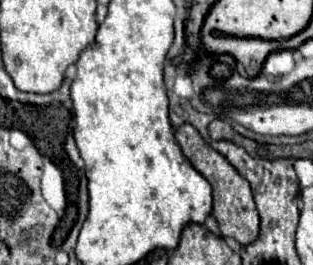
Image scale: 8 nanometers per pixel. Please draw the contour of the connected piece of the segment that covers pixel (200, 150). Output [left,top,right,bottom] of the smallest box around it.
[176,124,260,246]

